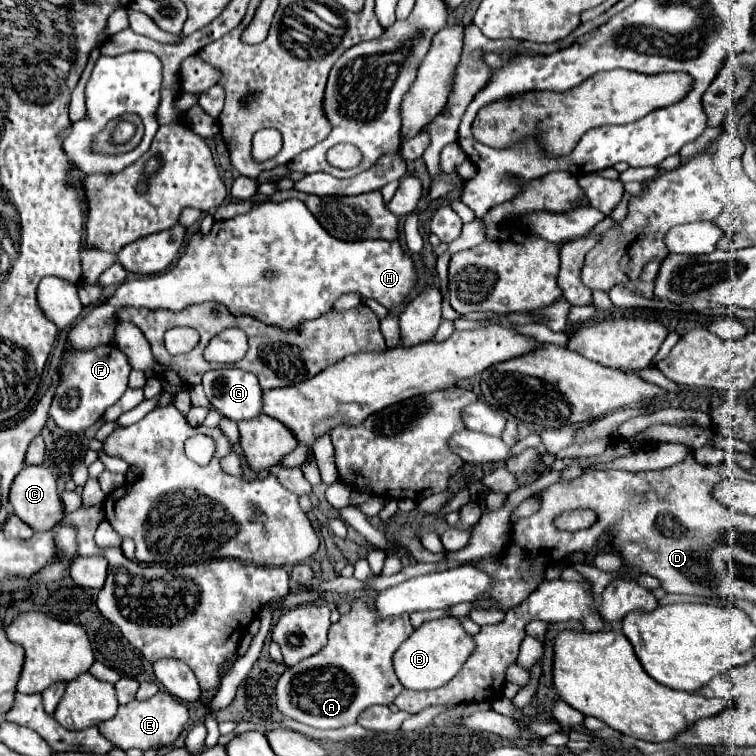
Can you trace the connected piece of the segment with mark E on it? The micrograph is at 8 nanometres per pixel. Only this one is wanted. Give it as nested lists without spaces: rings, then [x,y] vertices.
[[[159,692],[145,702],[133,700],[125,706],[119,706],[119,712],[113,720],[99,724],[99,732],[123,750],[127,750],[127,748],[147,750],[147,748],[153,748],[153,746],[161,748],[161,746],[169,746],[177,740],[177,736],[181,734],[187,718],[189,716],[187,716],[187,708],[183,706],[183,702],[173,698],[169,692]]]

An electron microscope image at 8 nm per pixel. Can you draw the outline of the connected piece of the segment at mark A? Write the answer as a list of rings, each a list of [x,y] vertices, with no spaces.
[[[355,600],[351,612],[329,628],[325,648],[283,672],[275,688],[277,708],[297,722],[329,730],[355,724],[357,716],[373,704],[391,704],[403,690],[391,658],[411,632],[409,616],[377,620],[371,606]]]

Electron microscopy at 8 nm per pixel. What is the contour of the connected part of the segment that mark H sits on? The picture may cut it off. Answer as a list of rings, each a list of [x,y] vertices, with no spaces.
[[[263,200],[253,204],[253,208],[245,214],[239,214],[225,222],[215,222],[211,232],[203,238],[199,232],[189,240],[183,256],[177,260],[177,266],[169,268],[161,276],[137,278],[123,282],[117,292],[101,306],[91,310],[73,330],[67,340],[73,348],[93,348],[97,344],[109,344],[113,340],[113,332],[117,326],[117,310],[123,306],[143,306],[143,308],[167,308],[167,310],[183,310],[191,304],[215,300],[229,308],[233,314],[247,314],[261,320],[267,326],[277,326],[281,330],[293,330],[307,320],[315,320],[329,312],[335,300],[347,292],[359,292],[363,298],[373,298],[383,304],[387,310],[397,308],[411,288],[417,282],[413,260],[401,250],[401,244],[387,240],[361,240],[361,242],[343,242],[327,234],[315,216],[305,208],[301,200],[285,200],[271,202]]]

